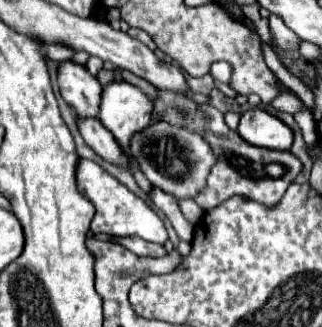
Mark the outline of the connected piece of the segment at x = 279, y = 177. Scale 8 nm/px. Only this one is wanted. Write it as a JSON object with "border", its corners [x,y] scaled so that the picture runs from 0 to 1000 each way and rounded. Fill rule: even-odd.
{"border":[[[491,275],[491,294],[472,300],[472,312],[478,312],[472,367],[578,385],[584,398],[627,410],[627,422],[652,434],[652,453],[677,483],[677,502],[658,508],[640,544],[640,575],[602,599],[602,618],[634,642],[671,636],[677,624],[689,624],[720,599],[770,599],[776,612],[814,618],[826,630],[851,630],[870,618],[888,575],[938,526],[932,483],[913,477],[901,459],[826,459],[826,453],[776,446],[770,434],[752,434],[745,410],[702,385],[696,349],[658,330],[652,318],[640,324],[609,318],[584,287],[528,287],[528,275]],[[839,508],[845,508],[845,532],[839,532]]]}

